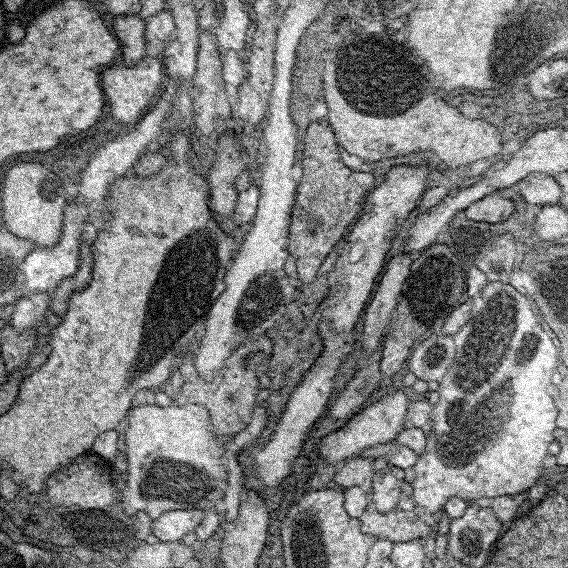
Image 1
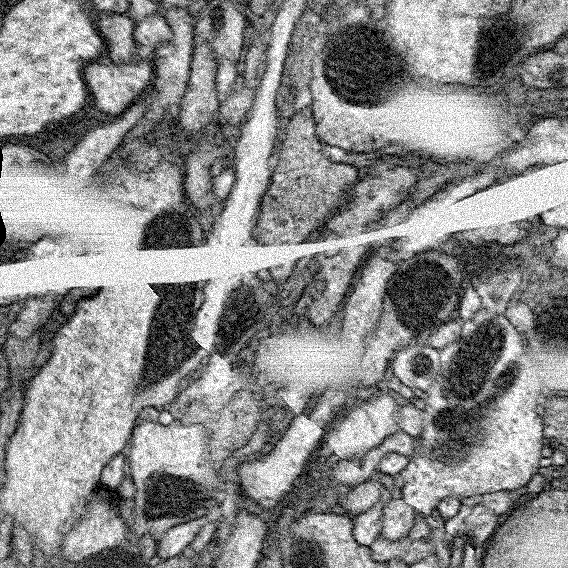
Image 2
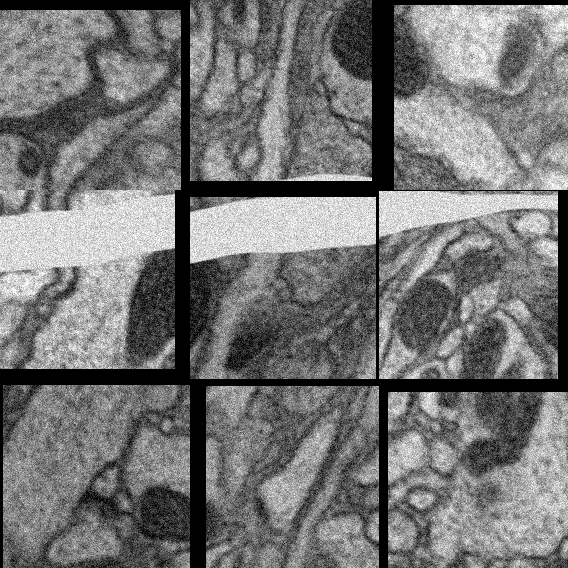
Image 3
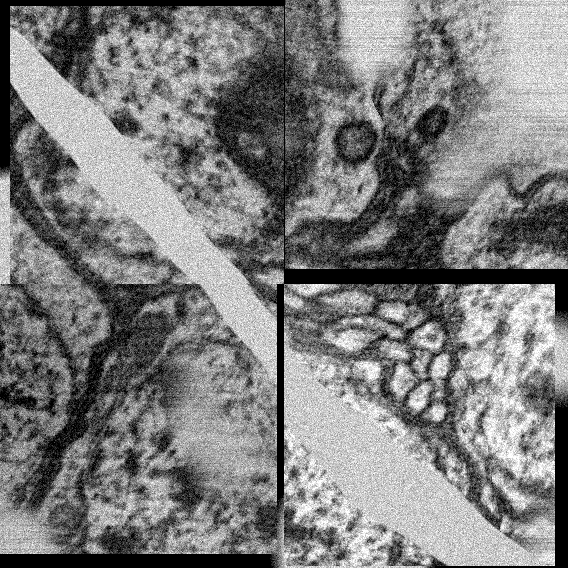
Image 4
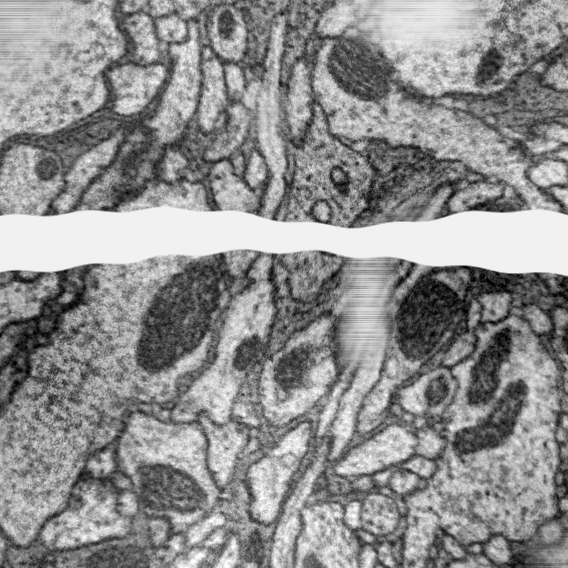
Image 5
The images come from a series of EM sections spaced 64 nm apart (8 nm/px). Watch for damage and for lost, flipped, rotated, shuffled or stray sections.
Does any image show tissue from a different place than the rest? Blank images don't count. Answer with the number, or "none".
4

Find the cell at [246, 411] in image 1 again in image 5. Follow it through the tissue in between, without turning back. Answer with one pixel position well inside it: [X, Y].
[226, 440]

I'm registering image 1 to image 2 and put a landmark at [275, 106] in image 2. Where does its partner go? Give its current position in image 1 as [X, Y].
[289, 114]

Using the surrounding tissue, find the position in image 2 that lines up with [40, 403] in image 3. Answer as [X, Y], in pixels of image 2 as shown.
[43, 392]

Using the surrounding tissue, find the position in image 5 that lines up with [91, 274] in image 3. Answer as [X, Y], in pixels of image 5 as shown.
[101, 285]

